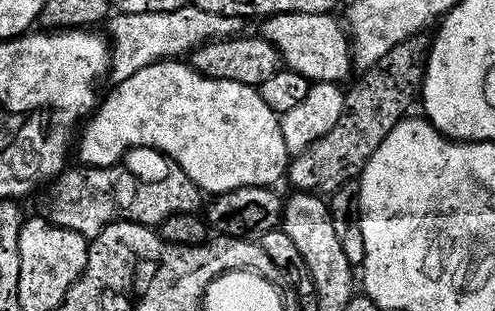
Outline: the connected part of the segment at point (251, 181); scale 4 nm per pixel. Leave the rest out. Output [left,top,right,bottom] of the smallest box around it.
[76,61,292,197]

